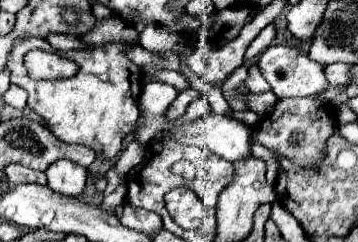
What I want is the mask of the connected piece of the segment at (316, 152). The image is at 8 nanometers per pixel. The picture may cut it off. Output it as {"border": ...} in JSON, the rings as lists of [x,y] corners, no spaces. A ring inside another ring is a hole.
{"border":[[[314,96],[280,100],[278,108],[262,120],[262,128],[258,128],[258,134],[254,138],[256,138],[256,142],[264,144],[266,148],[270,148],[282,156],[288,156],[296,164],[312,168],[322,158],[324,142],[332,134],[332,124],[334,124],[334,116],[332,116],[334,110],[330,110],[330,120],[318,120],[320,108],[322,108],[322,102]],[[292,136],[298,136],[298,142],[292,142]]]}

